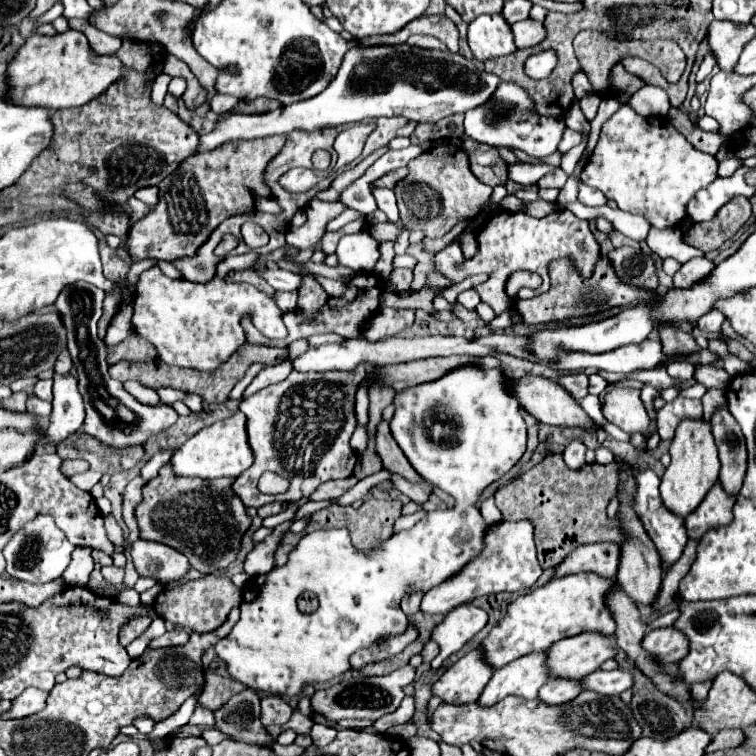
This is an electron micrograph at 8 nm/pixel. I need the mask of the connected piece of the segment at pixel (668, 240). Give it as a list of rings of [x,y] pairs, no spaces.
[[[672,228],[672,230],[650,230],[646,244],[650,246],[652,252],[656,252],[660,258],[676,258],[678,262],[686,262],[694,256],[702,256],[704,252],[700,252],[694,246],[688,246],[682,240],[682,232],[680,228]]]

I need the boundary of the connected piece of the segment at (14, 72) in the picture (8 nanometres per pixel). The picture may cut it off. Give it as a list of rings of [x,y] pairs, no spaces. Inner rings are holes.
[[[68,30],[52,38],[32,34],[8,64],[6,100],[16,106],[40,106],[54,110],[84,106],[116,82],[120,72],[122,62],[116,56],[92,56],[86,36],[78,30]]]

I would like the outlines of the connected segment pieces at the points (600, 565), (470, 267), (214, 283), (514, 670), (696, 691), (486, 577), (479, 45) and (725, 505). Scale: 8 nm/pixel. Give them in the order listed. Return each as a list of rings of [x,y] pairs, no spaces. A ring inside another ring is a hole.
[[[600,542],[600,544],[584,544],[572,550],[556,568],[554,578],[578,574],[578,572],[594,572],[604,578],[614,578],[620,558],[620,546],[616,542]]]
[[[500,210],[500,212],[494,212],[486,220],[486,224],[476,232],[476,240],[478,240],[478,252],[474,258],[470,258],[470,260],[462,258],[460,236],[458,236],[442,252],[434,254],[434,268],[436,268],[436,272],[444,274],[452,282],[462,282],[466,276],[472,276],[478,272],[488,272],[490,274],[488,282],[474,286],[474,290],[480,294],[482,302],[486,302],[496,312],[496,316],[502,314],[504,310],[508,310],[516,300],[534,298],[534,296],[546,292],[550,286],[550,278],[548,278],[550,262],[566,258],[572,262],[572,266],[576,268],[576,272],[580,276],[588,278],[592,274],[598,258],[600,258],[600,244],[596,242],[594,234],[590,230],[590,222],[580,220],[570,210],[554,210],[552,214],[548,214],[544,218],[534,218],[534,216],[528,216],[524,212]],[[516,270],[530,270],[530,272],[540,274],[544,280],[542,286],[536,290],[524,288],[518,292],[516,298],[508,296],[506,294],[506,280]]]
[[[249,254],[228,256],[217,265],[216,276],[210,282],[204,282],[204,284],[202,282],[190,282],[190,280],[184,280],[184,278],[170,278],[158,266],[152,266],[150,270],[140,274],[140,282],[136,286],[134,316],[132,316],[134,330],[158,350],[158,358],[162,362],[196,370],[216,370],[216,366],[226,362],[242,346],[244,330],[242,330],[240,322],[242,322],[244,316],[250,316],[252,324],[260,332],[264,332],[266,338],[284,340],[288,336],[288,330],[282,322],[284,312],[276,306],[274,298],[260,292],[252,284],[244,284],[244,282],[236,284],[236,282],[226,282],[224,280],[226,275],[232,271],[230,265],[244,265],[245,263],[254,262],[255,258],[252,258]]]
[[[546,652],[522,656],[508,666],[494,670],[490,682],[486,684],[484,692],[478,698],[482,708],[494,706],[506,696],[522,696],[526,700],[534,700],[538,696],[538,688],[550,678],[544,666]]]
[[[710,682],[692,684],[692,686],[690,686],[690,696],[692,696],[692,700],[696,700],[696,702],[702,702],[702,700],[706,698],[708,690],[710,690]]]
[[[528,520],[520,522],[502,522],[488,530],[484,538],[484,550],[478,558],[474,558],[460,574],[442,582],[434,590],[426,592],[422,598],[420,610],[424,614],[448,614],[460,604],[472,602],[478,596],[492,594],[492,592],[518,592],[530,588],[542,568],[536,560],[536,546],[534,546],[534,526]]]
[[[484,14],[472,20],[468,24],[468,46],[480,62],[486,62],[486,58],[500,58],[516,50],[510,26],[502,14]]]
[[[716,484],[710,492],[708,498],[690,514],[684,524],[686,524],[686,534],[690,540],[700,540],[708,528],[714,526],[728,526],[732,522],[732,506],[734,506],[734,496],[728,496],[720,484]]]

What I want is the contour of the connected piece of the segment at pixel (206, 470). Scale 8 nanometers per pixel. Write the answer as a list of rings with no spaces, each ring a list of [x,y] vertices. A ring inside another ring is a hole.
[[[238,410],[226,420],[220,420],[208,428],[202,428],[198,434],[188,438],[170,458],[170,466],[176,476],[186,476],[186,478],[204,478],[204,480],[214,480],[222,476],[236,478],[240,476],[246,468],[250,468],[254,462],[252,450],[248,446],[248,436],[246,436],[246,416]]]

